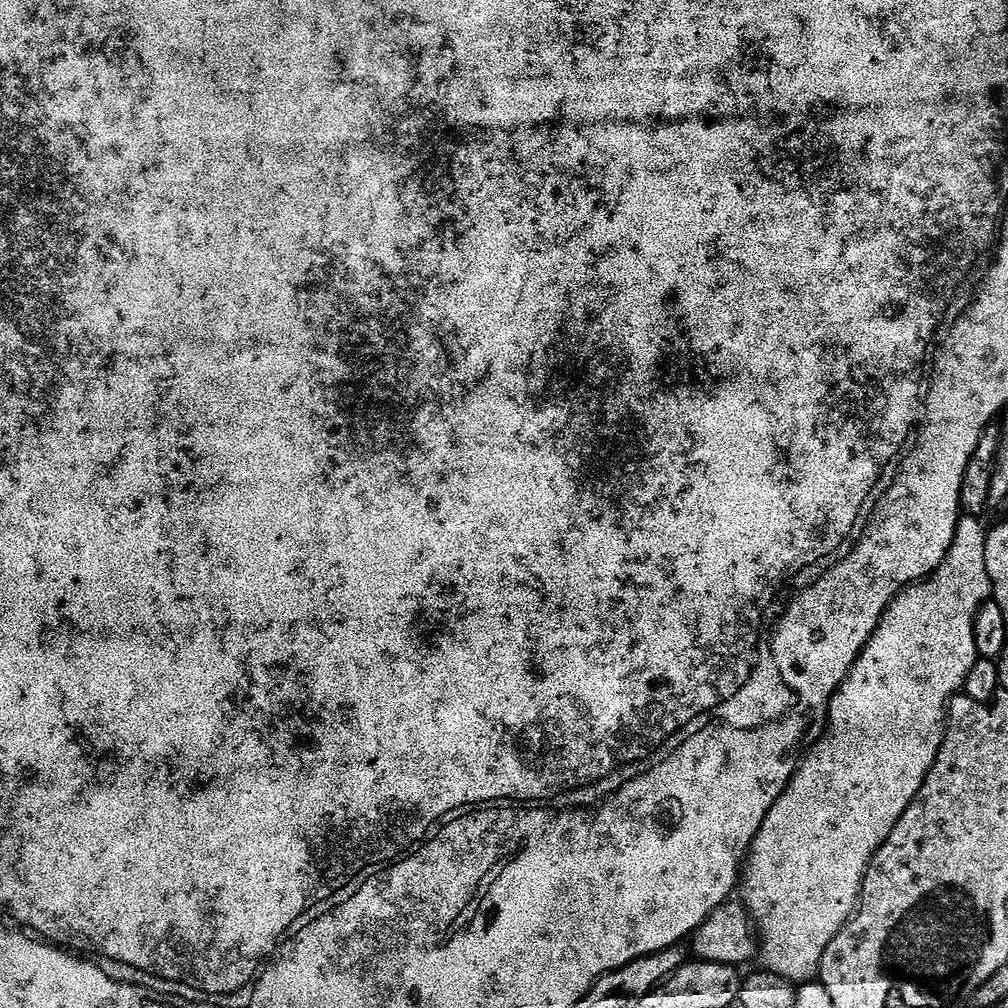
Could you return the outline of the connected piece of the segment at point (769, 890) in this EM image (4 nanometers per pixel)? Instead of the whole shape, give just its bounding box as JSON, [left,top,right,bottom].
[742,515,992,982]

